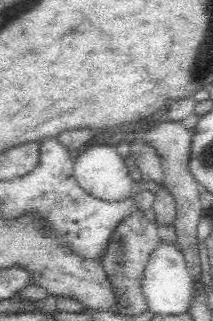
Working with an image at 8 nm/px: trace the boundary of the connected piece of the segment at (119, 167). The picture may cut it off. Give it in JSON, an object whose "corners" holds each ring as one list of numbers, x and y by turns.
{"corners":[[91,144,74,160,74,178,99,199,123,199,132,195,133,180,116,145]]}

